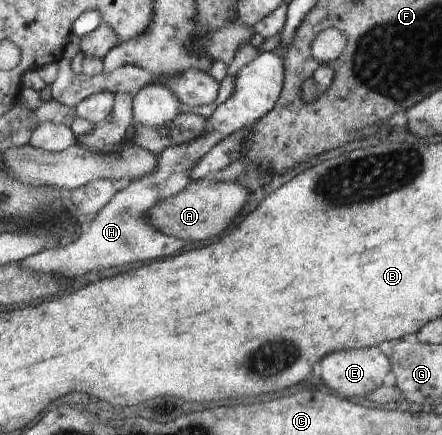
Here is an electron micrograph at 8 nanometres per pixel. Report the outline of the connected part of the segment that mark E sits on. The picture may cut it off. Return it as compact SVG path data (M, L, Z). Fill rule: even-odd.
M377 347L332 353L324 357L320 365L320 381L346 398L350 395L364 396L382 386L382 379L391 370L388 358Z

